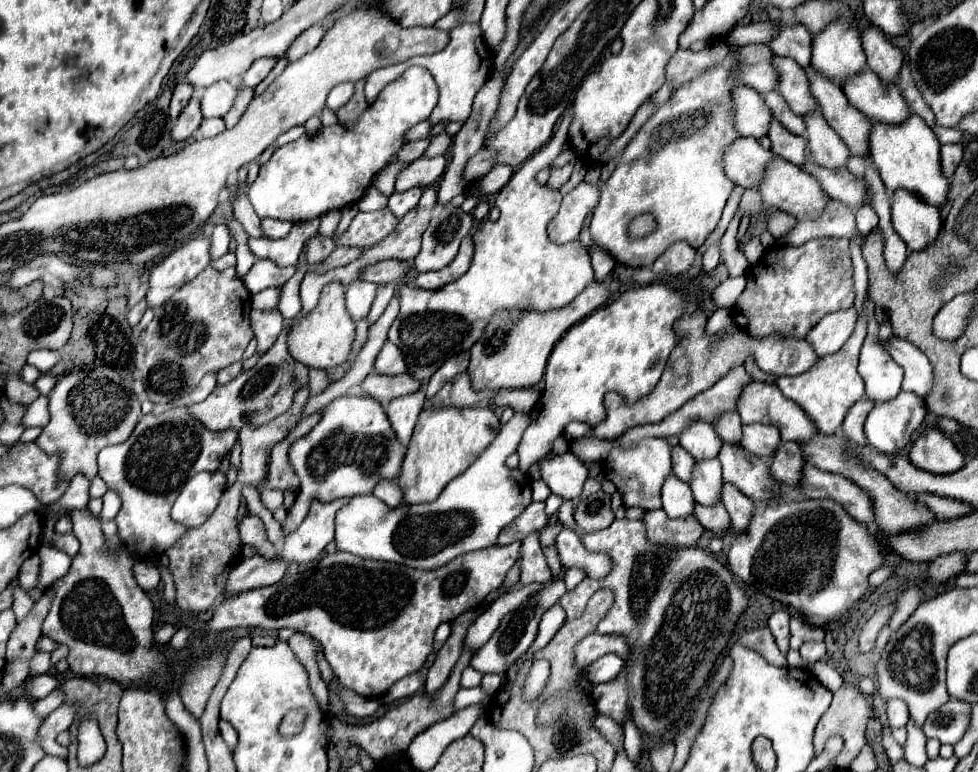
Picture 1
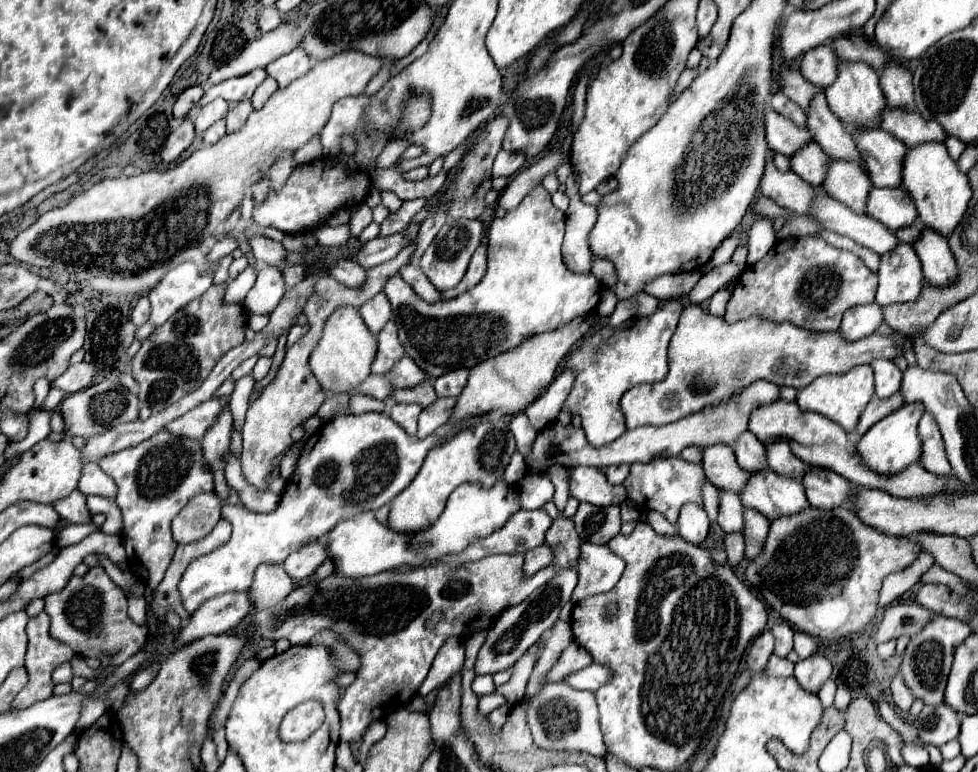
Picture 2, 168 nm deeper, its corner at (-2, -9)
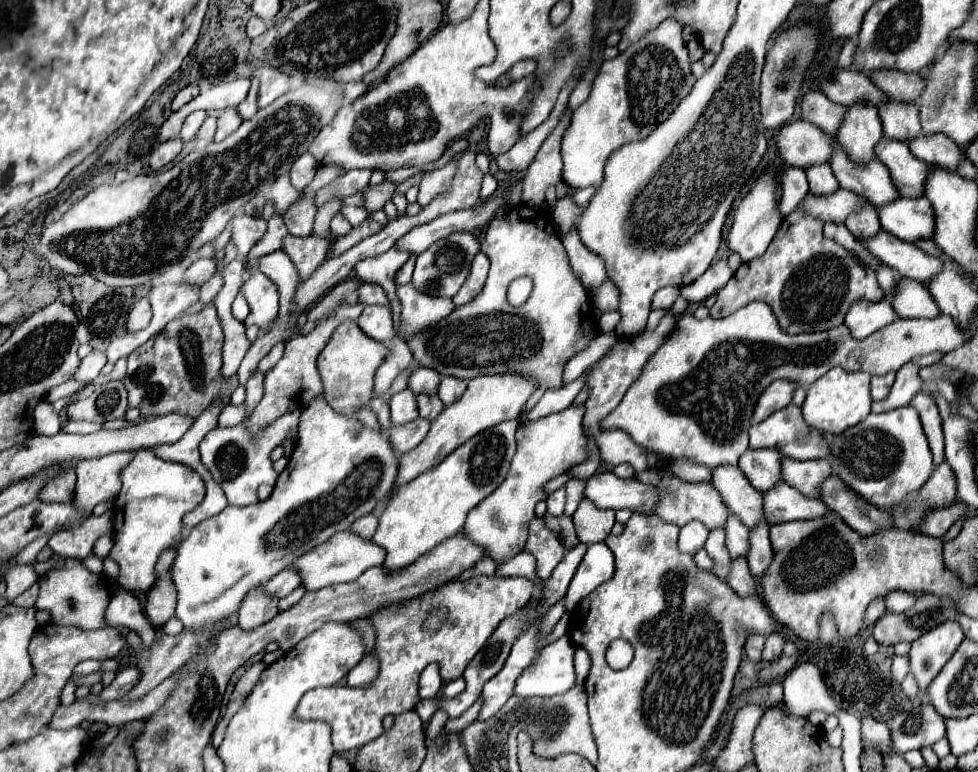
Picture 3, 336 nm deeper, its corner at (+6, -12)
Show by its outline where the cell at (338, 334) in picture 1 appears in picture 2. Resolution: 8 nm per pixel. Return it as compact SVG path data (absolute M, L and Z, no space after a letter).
M342 307L336 309L326 321L324 335L314 353L310 355L310 369L316 375L318 383L324 387L324 391L350 393L370 375L370 365L374 361L376 351L378 351L376 335L366 329L358 309Z

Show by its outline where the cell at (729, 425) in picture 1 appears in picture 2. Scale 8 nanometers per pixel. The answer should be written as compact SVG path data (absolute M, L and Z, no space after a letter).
M750 431L742 433L736 441L736 461L748 473L762 473L766 465L766 447Z

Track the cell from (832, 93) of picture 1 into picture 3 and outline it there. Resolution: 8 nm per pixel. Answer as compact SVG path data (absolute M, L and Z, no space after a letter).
M882 136L882 140L874 148L874 154L890 170L892 182L900 196L906 198L922 196L928 166L912 156L906 142L898 142Z

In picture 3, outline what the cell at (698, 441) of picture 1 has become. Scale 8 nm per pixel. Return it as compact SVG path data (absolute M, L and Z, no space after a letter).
M718 466L712 470L712 486L720 492L726 508L736 514L748 528L754 528L762 514L762 494L748 482L738 466Z

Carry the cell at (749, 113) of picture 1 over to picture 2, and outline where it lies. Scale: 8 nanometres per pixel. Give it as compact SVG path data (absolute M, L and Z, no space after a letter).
M766 111L764 119L766 119L768 145L776 153L792 157L800 147L814 141L808 127L798 127L790 119L786 119L786 117L782 117L782 115L774 113L774 111Z

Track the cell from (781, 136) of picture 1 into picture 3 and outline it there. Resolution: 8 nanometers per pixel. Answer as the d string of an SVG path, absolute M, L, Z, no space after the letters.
M828 162L826 164L812 164L812 166L804 168L804 172L806 172L806 178L808 178L810 192L826 194L826 192L836 192L840 188Z

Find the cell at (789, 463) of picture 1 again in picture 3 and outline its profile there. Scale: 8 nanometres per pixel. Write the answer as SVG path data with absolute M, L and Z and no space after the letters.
M828 476L820 484L820 500L828 506L828 510L838 512L842 520L856 532L870 534L878 528L892 528L892 516L884 510L878 510L870 502L866 502L862 496L856 496L856 492L846 486L838 476Z

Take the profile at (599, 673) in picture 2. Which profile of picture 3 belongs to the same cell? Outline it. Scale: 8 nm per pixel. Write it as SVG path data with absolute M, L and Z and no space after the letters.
M562 636L556 642L540 650L538 660L522 672L516 682L514 694L518 696L554 696L568 692L576 684L573 656L575 646L570 636Z

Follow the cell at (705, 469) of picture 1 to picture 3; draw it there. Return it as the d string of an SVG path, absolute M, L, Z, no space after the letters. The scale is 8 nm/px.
M730 514L726 520L726 548L730 556L746 556L746 540L750 528L746 528L738 516Z

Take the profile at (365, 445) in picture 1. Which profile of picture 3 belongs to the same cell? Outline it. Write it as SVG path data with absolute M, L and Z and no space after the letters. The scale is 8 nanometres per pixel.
M320 396L314 404L302 410L302 428L288 466L278 476L278 482L268 500L254 506L226 506L220 514L200 522L180 542L176 564L172 564L172 580L176 572L176 618L188 630L216 624L240 608L242 596L256 586L262 586L270 576L288 568L296 558L326 542L332 534L350 528L358 518L370 514L380 502L390 496L398 476L398 458L388 436L378 428L364 426L356 418L334 412Z

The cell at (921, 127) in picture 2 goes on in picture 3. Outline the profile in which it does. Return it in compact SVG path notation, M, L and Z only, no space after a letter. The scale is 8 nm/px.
M918 134L914 140L908 140L906 144L910 152L922 162L938 164L942 168L948 168L950 172L954 172L962 156L962 150L944 134L928 134L928 136Z

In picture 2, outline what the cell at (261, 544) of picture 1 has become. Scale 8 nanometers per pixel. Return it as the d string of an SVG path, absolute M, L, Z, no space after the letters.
M260 565L248 593L254 609L258 611L270 609L270 605L278 605L278 601L284 601L292 591L292 579L282 565Z

